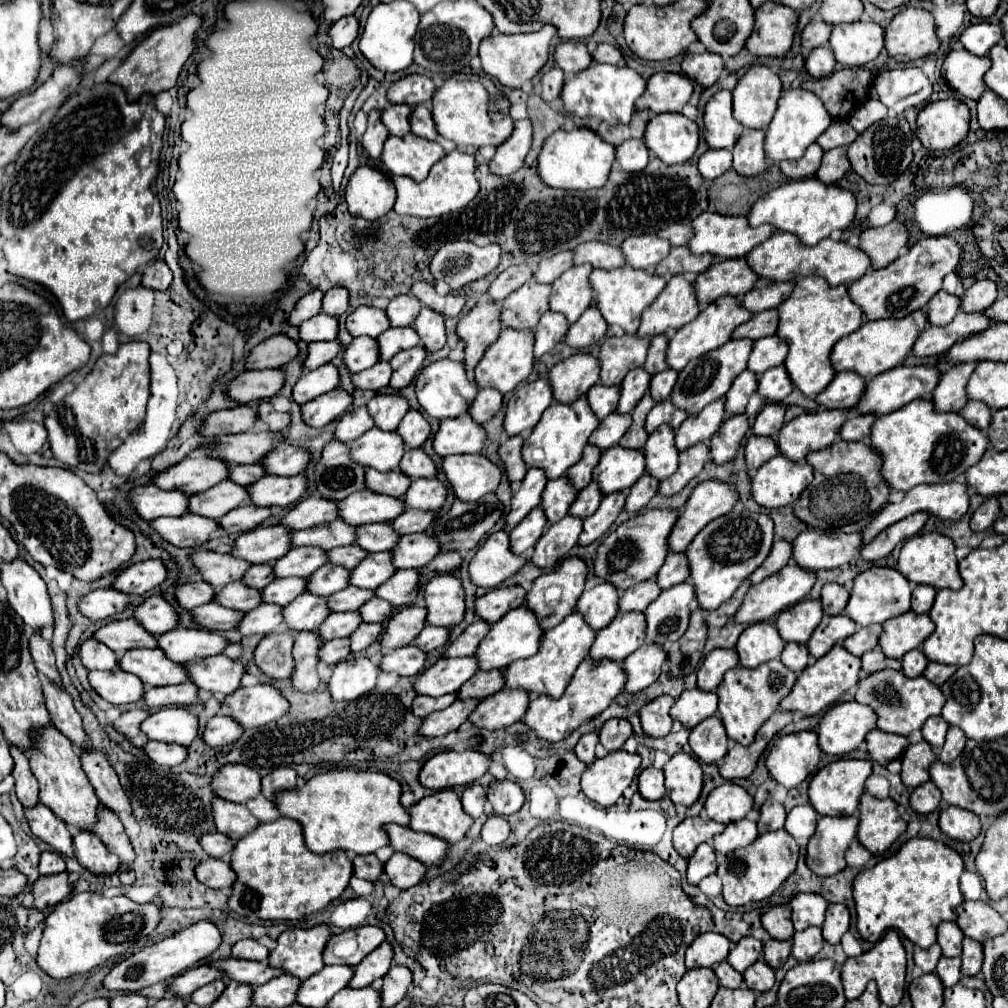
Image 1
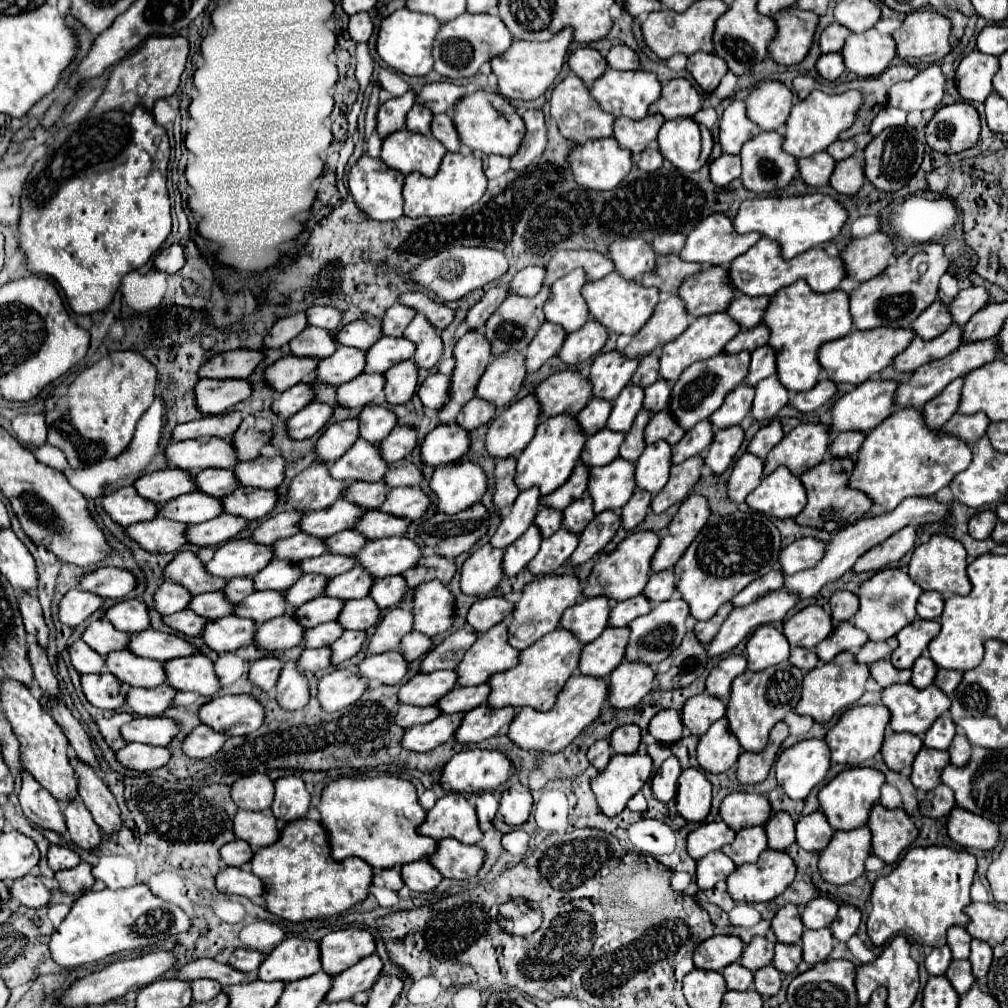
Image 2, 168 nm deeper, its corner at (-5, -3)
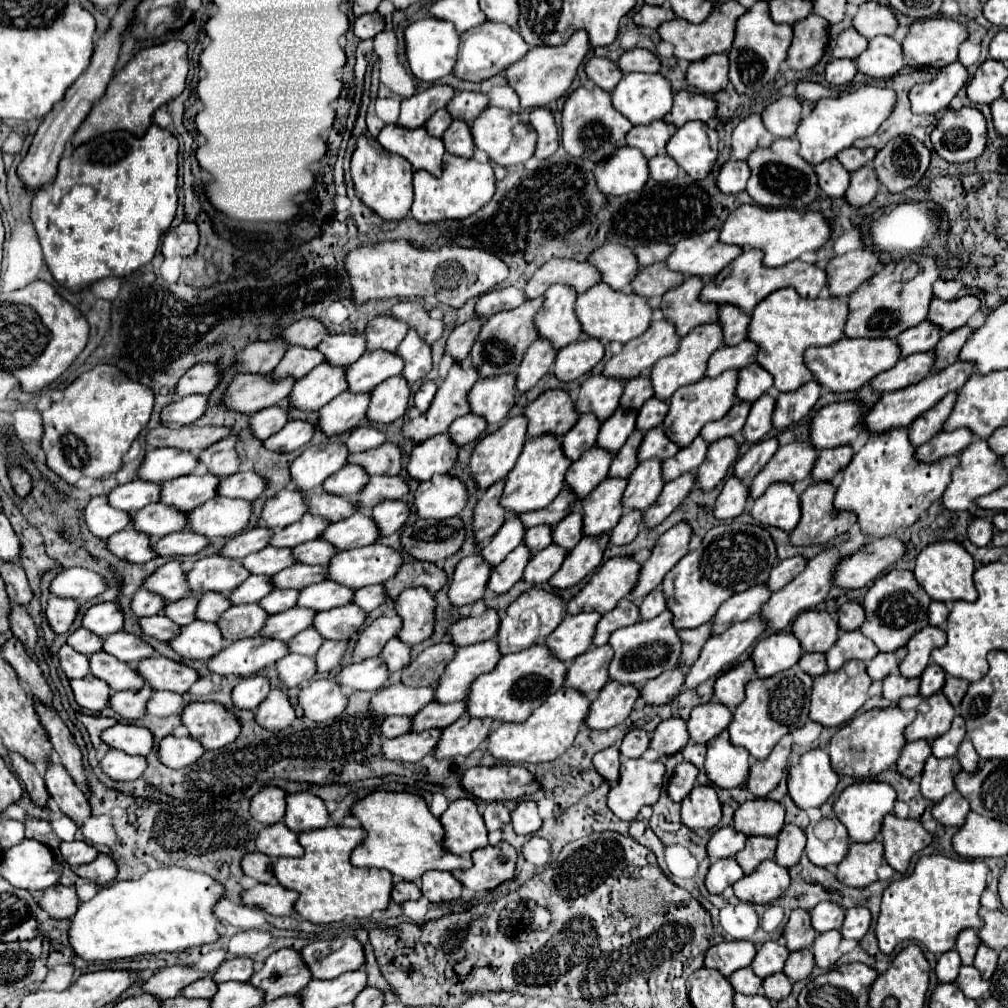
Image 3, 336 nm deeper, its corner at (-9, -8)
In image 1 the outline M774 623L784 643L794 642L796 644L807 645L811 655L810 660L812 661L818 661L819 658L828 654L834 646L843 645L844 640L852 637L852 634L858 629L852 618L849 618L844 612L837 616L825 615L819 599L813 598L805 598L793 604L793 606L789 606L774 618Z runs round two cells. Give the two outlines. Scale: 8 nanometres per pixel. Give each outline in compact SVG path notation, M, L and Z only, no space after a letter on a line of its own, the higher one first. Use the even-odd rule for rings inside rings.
M805 598L780 612L774 623L784 643L807 645L824 615L819 599Z
M844 612L837 616L824 615L820 625L814 630L807 643L811 655L810 660L818 661L819 658L828 654L834 646L843 645L844 640L852 637L857 629L856 623Z

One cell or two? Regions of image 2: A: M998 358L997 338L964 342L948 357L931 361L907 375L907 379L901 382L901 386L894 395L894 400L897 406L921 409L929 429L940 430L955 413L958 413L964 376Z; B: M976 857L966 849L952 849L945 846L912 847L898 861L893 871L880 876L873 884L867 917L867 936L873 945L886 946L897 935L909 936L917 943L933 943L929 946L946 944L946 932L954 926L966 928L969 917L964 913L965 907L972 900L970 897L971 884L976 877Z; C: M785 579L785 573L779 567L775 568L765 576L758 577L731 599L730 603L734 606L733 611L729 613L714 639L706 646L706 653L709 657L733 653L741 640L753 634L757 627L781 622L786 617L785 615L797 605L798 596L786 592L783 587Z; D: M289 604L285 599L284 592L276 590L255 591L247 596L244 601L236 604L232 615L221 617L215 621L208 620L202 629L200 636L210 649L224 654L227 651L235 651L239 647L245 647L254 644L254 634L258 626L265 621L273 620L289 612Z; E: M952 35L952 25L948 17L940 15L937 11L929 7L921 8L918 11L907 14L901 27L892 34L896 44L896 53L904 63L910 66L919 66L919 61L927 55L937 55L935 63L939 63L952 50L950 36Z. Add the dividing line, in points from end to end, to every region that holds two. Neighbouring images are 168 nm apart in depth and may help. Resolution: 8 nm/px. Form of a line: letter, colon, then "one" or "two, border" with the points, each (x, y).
A: two, border (963, 377), (958, 376), (955, 378), (941, 392), (920, 408)
B: one
C: two, border (782, 588), (766, 592), (748, 604), (734, 607)
D: two, border (231, 615), (251, 619), (258, 625)
E: one

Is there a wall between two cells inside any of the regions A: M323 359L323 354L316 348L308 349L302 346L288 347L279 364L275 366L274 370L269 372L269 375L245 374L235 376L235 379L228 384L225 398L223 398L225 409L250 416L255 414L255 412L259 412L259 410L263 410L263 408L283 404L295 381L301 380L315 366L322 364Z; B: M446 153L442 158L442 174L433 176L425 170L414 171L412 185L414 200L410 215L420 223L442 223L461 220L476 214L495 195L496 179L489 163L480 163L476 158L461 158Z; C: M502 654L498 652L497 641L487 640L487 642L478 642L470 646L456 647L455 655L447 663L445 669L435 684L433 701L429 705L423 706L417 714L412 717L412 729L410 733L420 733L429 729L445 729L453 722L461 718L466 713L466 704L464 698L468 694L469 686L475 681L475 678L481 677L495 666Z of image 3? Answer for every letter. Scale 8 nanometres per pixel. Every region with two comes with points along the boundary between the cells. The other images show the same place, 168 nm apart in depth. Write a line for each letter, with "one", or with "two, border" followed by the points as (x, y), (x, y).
A: two, border (268, 375), (273, 381), (279, 381), (287, 377), (294, 381)
B: one
C: two, border (433, 701), (441, 703), (463, 701)

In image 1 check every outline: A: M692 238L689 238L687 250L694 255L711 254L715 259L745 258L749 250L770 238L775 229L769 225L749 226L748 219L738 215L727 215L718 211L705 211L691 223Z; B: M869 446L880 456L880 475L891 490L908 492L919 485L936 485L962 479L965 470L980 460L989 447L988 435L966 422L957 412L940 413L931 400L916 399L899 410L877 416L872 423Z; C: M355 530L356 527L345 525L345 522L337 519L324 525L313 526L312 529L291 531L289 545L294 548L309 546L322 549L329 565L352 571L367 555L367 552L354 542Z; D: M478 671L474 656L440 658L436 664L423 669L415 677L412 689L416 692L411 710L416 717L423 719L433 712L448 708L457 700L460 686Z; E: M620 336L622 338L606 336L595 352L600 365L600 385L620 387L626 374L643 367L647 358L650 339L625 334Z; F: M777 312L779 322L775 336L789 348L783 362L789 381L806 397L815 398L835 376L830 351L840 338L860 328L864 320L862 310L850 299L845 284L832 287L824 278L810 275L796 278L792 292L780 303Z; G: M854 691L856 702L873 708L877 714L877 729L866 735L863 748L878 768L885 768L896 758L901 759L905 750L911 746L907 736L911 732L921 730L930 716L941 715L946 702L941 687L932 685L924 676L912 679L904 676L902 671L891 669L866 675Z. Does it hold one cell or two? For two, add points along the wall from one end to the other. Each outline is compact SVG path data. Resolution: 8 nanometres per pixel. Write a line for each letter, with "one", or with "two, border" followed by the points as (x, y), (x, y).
A: one
B: one
C: two, border (353, 543), (337, 546), (325, 551)
D: two, border (455, 693), (444, 693), (436, 696), (417, 695)
E: one
F: one
G: two, border (876, 729), (900, 733), (906, 736)

